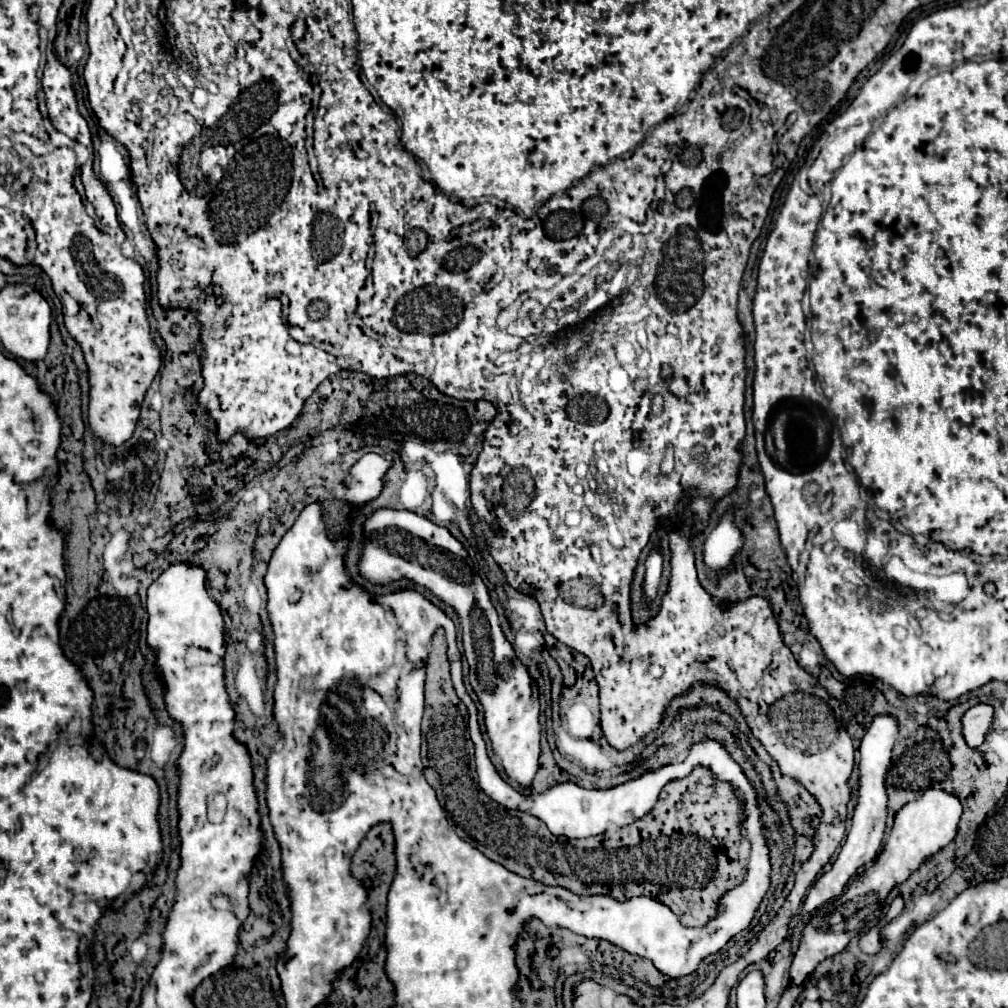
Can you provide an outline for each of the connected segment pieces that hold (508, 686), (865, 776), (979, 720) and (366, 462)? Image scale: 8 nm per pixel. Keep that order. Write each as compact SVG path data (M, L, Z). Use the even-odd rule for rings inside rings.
M378 508L364 520L364 550L358 560L358 572L364 580L378 586L406 578L458 610L464 654L470 664L470 686L482 704L492 750L500 758L508 778L528 788L540 758L538 688L534 698L534 680L504 638L486 584L468 566L464 554L462 544L446 528L436 526L428 518L408 510Z
M878 716L878 718L874 718L872 726L864 734L864 738L860 742L860 748L858 748L860 750L858 804L856 804L854 814L852 814L852 828L850 828L850 832L846 836L846 842L844 842L838 858L834 860L832 868L828 872L824 872L815 881L814 886L810 888L808 898L804 902L804 914L812 914L822 904L838 898L844 892L844 886L848 884L848 880L856 874L856 870L876 858L878 848L882 844L884 828L886 828L886 802L888 802L888 798L886 798L884 778L886 778L888 766L892 762L892 746L894 746L896 734L898 734L898 722L892 716Z
M976 704L962 716L962 736L970 748L978 748L990 730L994 710L988 704Z
M378 454L362 456L350 470L350 482L344 486L346 500L354 506L366 504L376 498L384 488L384 474L390 468L390 460Z

